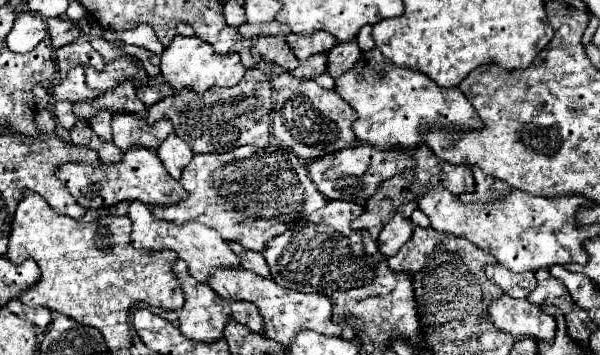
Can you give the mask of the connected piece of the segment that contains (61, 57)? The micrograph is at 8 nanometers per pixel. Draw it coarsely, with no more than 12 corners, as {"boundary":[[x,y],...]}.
{"boundary":[[89,36],[57,48],[59,76],[67,76],[73,64],[105,66],[93,50]]}

